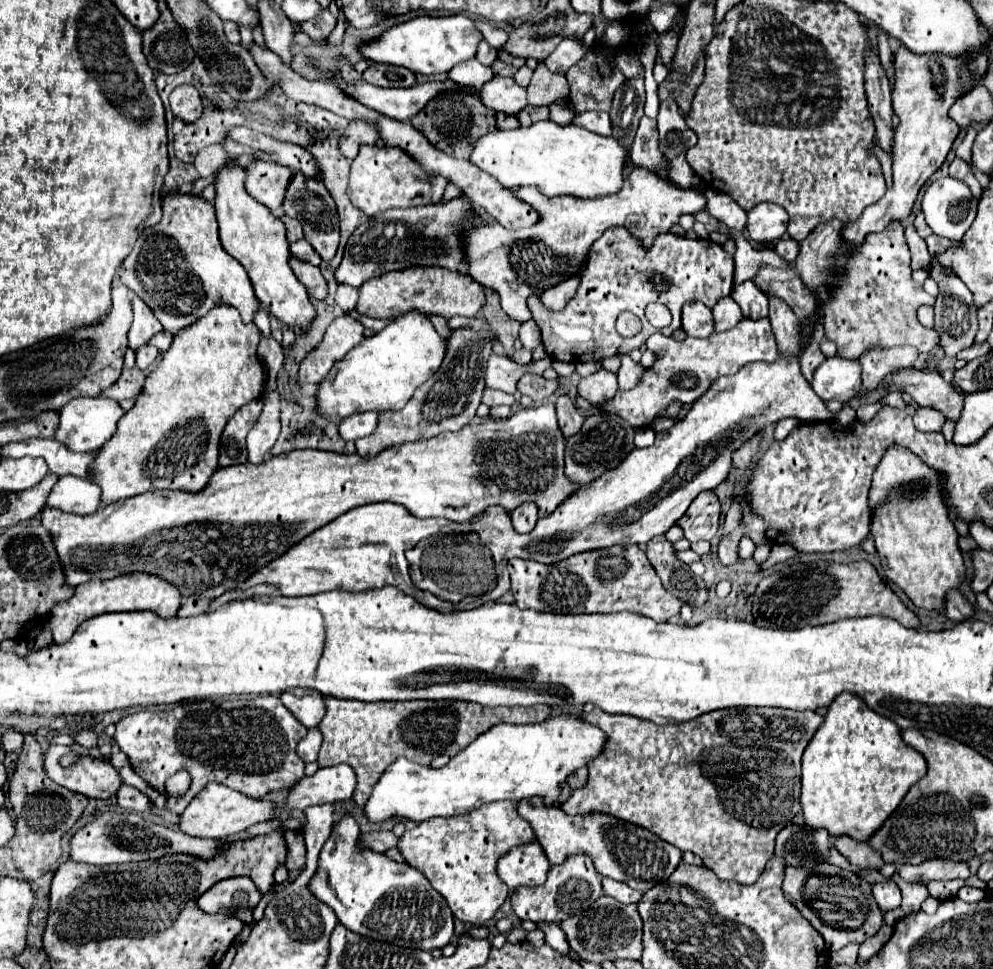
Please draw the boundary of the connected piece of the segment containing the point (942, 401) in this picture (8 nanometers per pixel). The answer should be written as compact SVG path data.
M916 367L896 369L892 375L892 383L900 391L910 393L910 397L920 407L936 407L946 415L946 419L958 421L964 403L962 395L958 395L954 387L942 379L940 373L922 371Z

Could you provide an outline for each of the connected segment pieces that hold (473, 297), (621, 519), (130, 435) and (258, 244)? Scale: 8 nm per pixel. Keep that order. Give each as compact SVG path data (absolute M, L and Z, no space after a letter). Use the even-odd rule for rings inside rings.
M408 267L404 271L388 271L370 279L360 287L358 313L374 319L392 319L410 309L424 311L428 315L442 315L446 319L454 315L474 317L486 303L484 285L466 273L450 271L444 267Z
M800 353L792 357L776 357L776 361L754 361L744 365L738 373L728 377L718 377L710 389L698 397L686 417L678 423L674 423L670 429L656 433L656 441L652 447L646 449L634 449L616 469L610 469L608 473L602 473L596 481L580 487L576 493L572 493L566 501L562 501L556 507L556 513L550 513L536 523L536 527L520 535L510 521L510 513L504 507L488 507L482 513L478 513L472 523L474 531L482 537L482 543L492 551L494 563L496 563L496 587L488 589L486 601L496 601L510 589L510 577L506 563L512 557L526 557L542 563L556 563L562 559L568 559L570 555L590 551L590 549L602 549L612 547L616 543L648 543L652 537L666 533L690 507L690 503L698 497L702 491L712 491L718 487L732 469L732 453L740 449L746 441L750 441L756 433L760 433L764 427L774 425L776 421L784 417L794 417L800 421L830 421L836 415L826 409L826 403L812 391L810 383L804 379L800 371Z
M228 303L216 305L202 319L174 335L174 341L164 353L160 365L148 375L134 407L120 417L114 437L102 447L96 463L92 465L92 481L102 489L102 505L110 505L112 501L128 499L146 491L204 489L208 477L212 477L218 467L220 435L228 419L242 405L260 399L262 395L264 367L256 355L260 337L260 329L254 323L244 323L238 309Z
M240 165L220 169L216 179L214 207L220 225L222 247L246 269L258 301L280 323L306 333L310 323L316 319L316 309L310 303L306 287L296 279L288 265L290 249L284 223L278 217L274 217L272 211L260 205L254 197L248 197L248 193L244 193L244 169Z

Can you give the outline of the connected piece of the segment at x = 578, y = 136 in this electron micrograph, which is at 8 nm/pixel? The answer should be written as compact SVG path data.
M538 121L530 127L512 131L498 129L484 135L476 141L470 159L508 189L534 185L546 197L572 195L580 199L596 199L614 195L622 189L628 149L614 137L604 137L578 125Z

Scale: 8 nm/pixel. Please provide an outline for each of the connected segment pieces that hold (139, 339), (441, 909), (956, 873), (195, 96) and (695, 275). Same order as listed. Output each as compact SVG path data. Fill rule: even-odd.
M136 295L132 297L132 311L134 311L134 323L128 331L128 347L136 351L138 347L146 345L152 335L162 331L162 325L154 317L152 309L148 309L148 305L144 305L144 301L140 301Z
M352 817L334 823L330 839L320 851L318 869L308 889L336 913L346 929L364 937L388 941L392 945L412 945L426 951L444 947L454 937L454 917L444 897L428 885L428 879L418 869L362 847L360 828Z
M944 859L924 861L922 865L902 865L898 873L902 875L904 881L922 883L922 885L926 885L928 881L952 881L952 879L970 877L968 863L956 863Z
M180 85L170 93L170 107L174 115L186 123L194 123L202 115L202 99L194 85Z
M624 227L606 229L604 235L592 245L588 265L582 273L580 287L570 299L564 311L548 313L540 305L540 297L530 297L528 305L532 317L542 331L542 343L552 359L558 361L602 361L612 355L624 355L640 349L654 327L646 321L644 309L648 303L664 303L672 313L672 325L662 329L664 335L672 335L680 329L680 309L686 301L702 301L714 307L722 297L732 293L734 261L718 243L708 239L688 239L674 233L662 233L656 237L650 249L642 249L640 241ZM622 311L632 311L642 321L642 331L634 337L622 337L614 329L616 317Z

